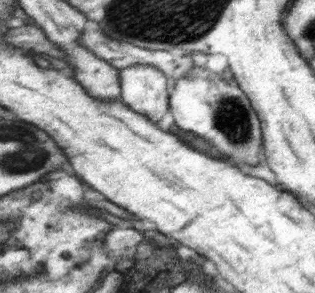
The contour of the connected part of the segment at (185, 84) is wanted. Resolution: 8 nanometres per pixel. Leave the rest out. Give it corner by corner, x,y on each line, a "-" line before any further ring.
193,66
182,78
176,79
168,101
175,124
181,130
193,132
207,140
213,148
217,148
214,155
220,158
227,156
231,163
243,168
245,164
257,166
259,160
264,160
264,137
260,120
239,86
230,85
221,75
208,68

